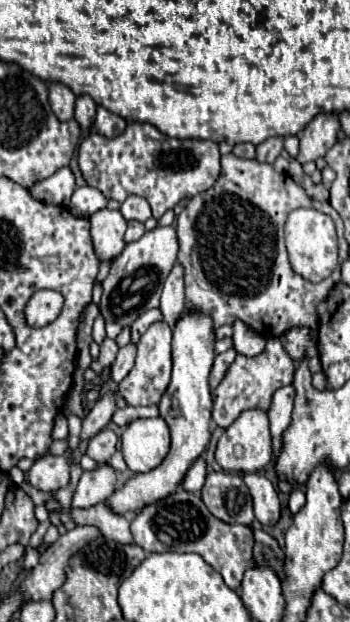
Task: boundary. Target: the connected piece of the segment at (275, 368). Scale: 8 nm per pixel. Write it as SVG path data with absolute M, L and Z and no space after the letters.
M269 338L267 340L267 348L255 356L255 358L247 358L237 354L235 362L229 366L225 378L221 380L221 384L213 390L213 422L219 428L229 428L241 412L245 410L269 410L271 406L271 398L273 394L281 388L281 386L289 386L293 382L293 374L295 374L295 362L289 358L289 354L285 352L285 348L281 346L279 338Z

